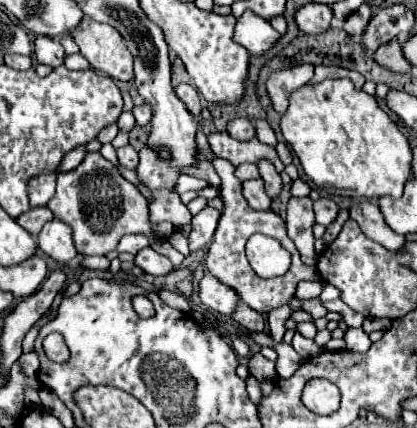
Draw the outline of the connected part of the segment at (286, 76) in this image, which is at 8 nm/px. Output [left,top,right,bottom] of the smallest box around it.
[266,64,314,114]

